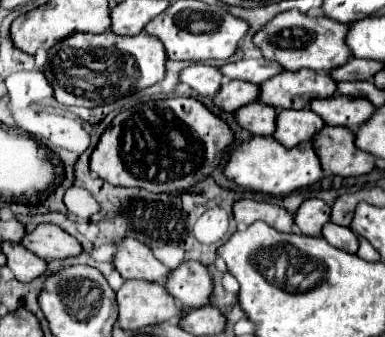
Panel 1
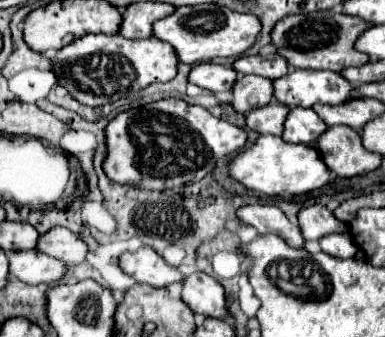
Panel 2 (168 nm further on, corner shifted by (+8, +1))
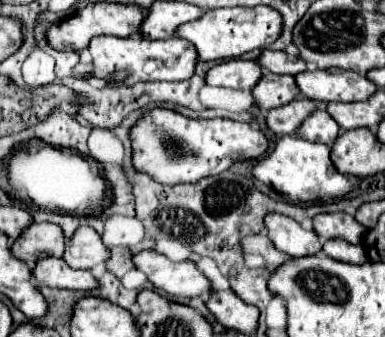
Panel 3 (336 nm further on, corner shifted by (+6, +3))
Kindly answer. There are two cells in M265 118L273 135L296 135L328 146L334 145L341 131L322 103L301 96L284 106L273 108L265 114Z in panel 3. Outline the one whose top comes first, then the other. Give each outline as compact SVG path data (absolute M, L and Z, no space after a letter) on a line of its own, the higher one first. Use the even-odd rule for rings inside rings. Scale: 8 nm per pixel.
M299 96L284 106L270 110L265 114L265 121L273 135L296 135L302 122L322 105L310 98Z
M322 105L302 122L296 136L303 140L309 140L309 142L333 146L340 131L340 126L330 117L330 114L326 113L325 107Z

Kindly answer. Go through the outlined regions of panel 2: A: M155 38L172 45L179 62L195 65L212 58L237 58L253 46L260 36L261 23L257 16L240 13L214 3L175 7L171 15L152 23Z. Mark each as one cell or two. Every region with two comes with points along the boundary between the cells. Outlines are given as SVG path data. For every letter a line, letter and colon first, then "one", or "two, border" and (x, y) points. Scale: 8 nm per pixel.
A: one

